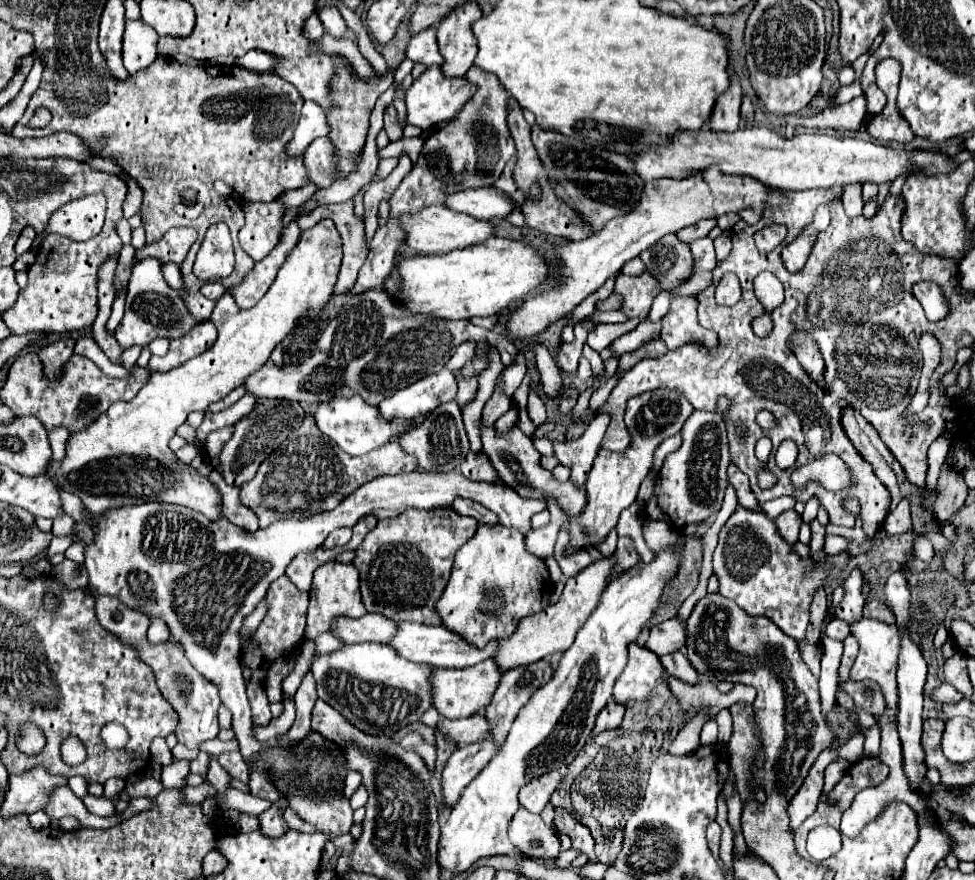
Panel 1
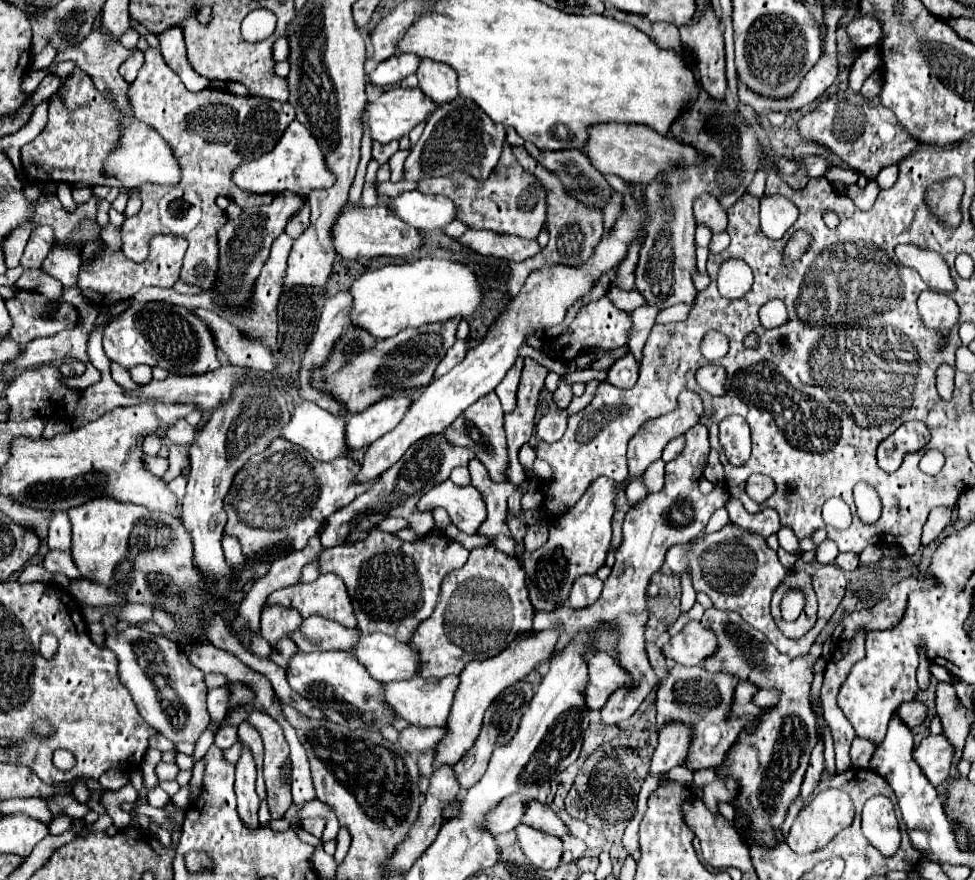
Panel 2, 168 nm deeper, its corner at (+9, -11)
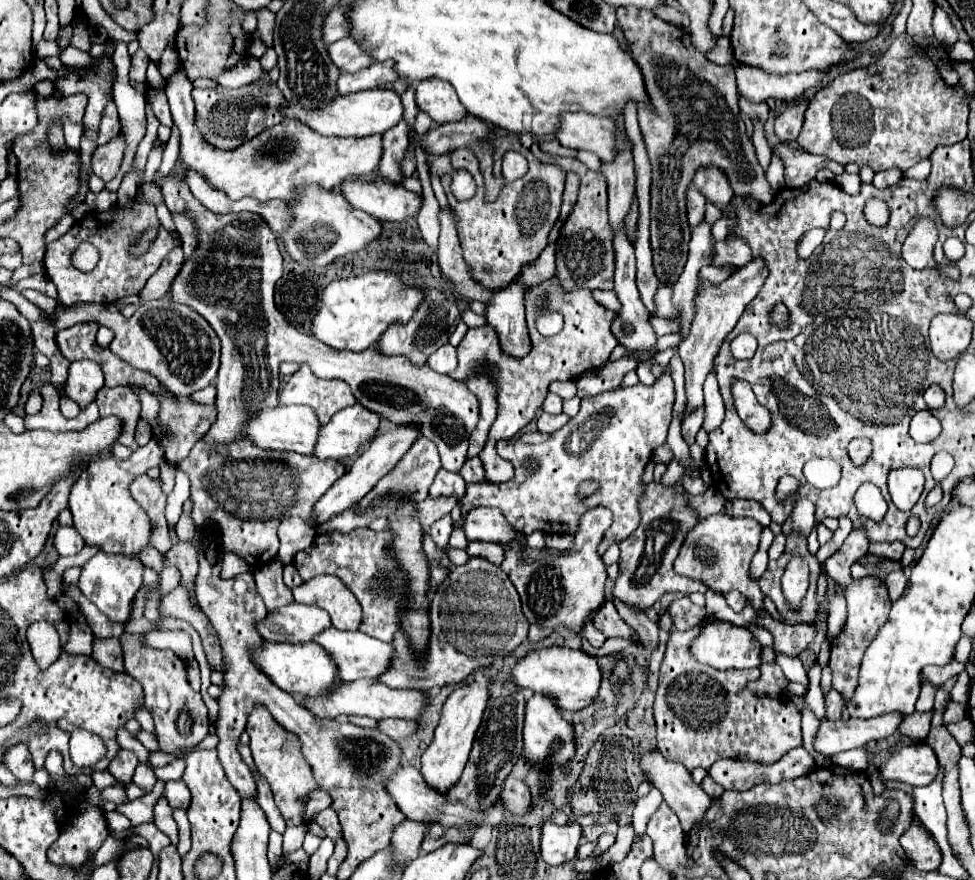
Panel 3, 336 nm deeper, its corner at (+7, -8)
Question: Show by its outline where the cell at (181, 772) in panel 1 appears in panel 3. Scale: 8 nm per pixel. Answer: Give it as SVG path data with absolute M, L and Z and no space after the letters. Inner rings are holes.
M177 780L177 782L167 782L165 784L165 792L163 796L167 798L169 806L171 808L189 808L189 802L191 802L191 794L189 794L189 788L185 786L183 780Z

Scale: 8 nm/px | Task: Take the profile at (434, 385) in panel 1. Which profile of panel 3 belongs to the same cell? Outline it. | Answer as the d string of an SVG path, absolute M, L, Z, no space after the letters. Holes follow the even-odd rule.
M361 404L339 410L319 430L313 456L319 460L347 458L357 454L359 448L369 444L381 424L381 416L363 408Z

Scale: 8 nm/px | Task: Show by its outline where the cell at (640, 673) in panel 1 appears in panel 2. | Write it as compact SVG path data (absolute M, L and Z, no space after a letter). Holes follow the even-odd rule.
M595 653L589 661L589 687L585 691L587 707L601 709L609 695L621 687L633 687L633 677L609 653Z

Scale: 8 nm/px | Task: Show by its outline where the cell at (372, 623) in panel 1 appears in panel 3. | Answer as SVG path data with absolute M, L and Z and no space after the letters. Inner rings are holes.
M287 604L267 612L265 620L257 622L259 636L267 642L309 642L315 634L331 626L327 612L303 604Z

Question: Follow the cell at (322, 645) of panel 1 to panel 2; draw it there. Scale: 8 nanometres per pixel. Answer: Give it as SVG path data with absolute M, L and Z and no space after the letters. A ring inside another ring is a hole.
M285 637L285 639L281 639L279 643L273 645L273 653L271 653L269 659L271 659L273 663L277 663L279 667L285 669L285 663L289 663L289 659L291 659L297 651L299 651L299 649L297 649L295 641L291 641L289 637Z

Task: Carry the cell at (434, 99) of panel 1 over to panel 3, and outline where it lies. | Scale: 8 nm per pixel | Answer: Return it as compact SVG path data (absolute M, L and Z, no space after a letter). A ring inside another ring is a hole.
M363 90L363 92L353 92L347 96L335 96L331 104L319 106L319 108L303 108L301 104L281 104L283 118L295 118L315 132L323 136L353 136L353 138L363 138L371 134L383 134L389 128L393 128L401 118L403 118L403 104L401 98L391 92L391 90Z

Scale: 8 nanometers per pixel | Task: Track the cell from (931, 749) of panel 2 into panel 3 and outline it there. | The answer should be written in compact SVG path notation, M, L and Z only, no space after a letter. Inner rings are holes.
M927 744L903 746L879 766L883 782L905 782L909 786L927 786L937 776L937 756Z

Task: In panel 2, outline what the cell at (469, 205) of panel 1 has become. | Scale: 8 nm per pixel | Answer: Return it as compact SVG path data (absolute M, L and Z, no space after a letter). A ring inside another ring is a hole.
M407 191L397 195L393 199L393 205L397 217L421 231L443 229L459 215L459 207L449 197L425 195L419 191Z

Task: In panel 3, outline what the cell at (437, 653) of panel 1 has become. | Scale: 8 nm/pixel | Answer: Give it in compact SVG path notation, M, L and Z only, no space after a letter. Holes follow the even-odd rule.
M327 628L327 630L319 632L313 642L319 644L331 656L331 660L339 668L339 678L343 682L351 682L351 680L357 680L357 678L379 678L383 672L387 672L389 658L393 654L391 644L375 640L375 638L371 638L371 636L367 636L367 634L359 632L359 630L341 632L337 628Z

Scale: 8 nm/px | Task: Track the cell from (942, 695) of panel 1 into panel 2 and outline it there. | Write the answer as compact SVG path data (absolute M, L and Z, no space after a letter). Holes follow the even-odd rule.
M913 699L909 703L901 703L899 707L899 717L909 725L909 727L917 727L927 719L927 705L919 699Z

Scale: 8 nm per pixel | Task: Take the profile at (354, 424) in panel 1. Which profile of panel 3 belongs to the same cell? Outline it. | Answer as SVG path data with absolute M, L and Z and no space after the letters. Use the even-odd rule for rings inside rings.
M277 406L277 408L263 408L243 426L243 438L257 448L263 450L279 450L279 452L297 452L297 454L311 454L317 442L319 420L315 410L309 406Z

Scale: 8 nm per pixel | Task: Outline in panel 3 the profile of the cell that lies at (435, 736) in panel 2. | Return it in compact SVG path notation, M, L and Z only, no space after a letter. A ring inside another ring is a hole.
M387 718L387 720L379 720L377 728L387 734L391 740L399 742L405 736L411 736L417 730L417 724L413 720L403 720L403 718Z

